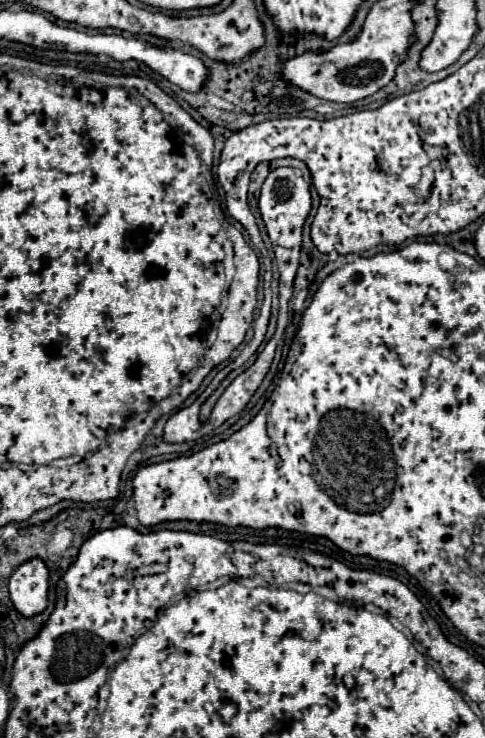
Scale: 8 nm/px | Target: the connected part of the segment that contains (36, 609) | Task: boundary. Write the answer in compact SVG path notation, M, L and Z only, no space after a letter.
M30 559L20 565L8 583L10 599L24 617L38 615L48 605L48 569L42 559Z

